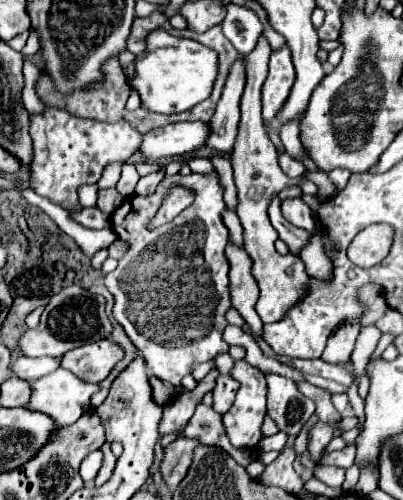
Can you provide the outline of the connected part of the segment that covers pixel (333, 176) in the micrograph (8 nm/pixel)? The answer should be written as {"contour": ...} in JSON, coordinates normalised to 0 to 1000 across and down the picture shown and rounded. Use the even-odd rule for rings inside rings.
{"contour":[[[829,338],[829,342],[814,346],[814,354],[819,354],[819,362],[829,366],[834,382],[849,382],[849,378],[859,374],[864,358],[868,358],[868,342],[859,342],[859,338]]]}

